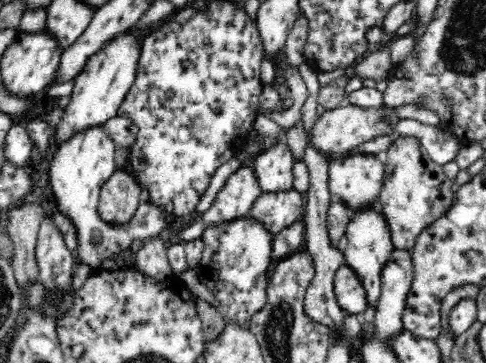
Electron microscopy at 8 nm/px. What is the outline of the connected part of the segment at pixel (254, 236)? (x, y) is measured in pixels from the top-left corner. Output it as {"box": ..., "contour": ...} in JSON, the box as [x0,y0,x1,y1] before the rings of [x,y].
{"box":[196,216,275,327],"contour":[[[247,216],[234,220],[234,222],[228,222],[228,224],[208,228],[201,238],[205,248],[201,262],[196,268],[198,280],[214,295],[218,304],[217,306],[212,305],[212,307],[220,312],[224,323],[235,322],[246,327],[253,314],[256,314],[266,304],[268,270],[273,267],[275,262],[271,257],[273,235],[264,229],[263,224]]]}

